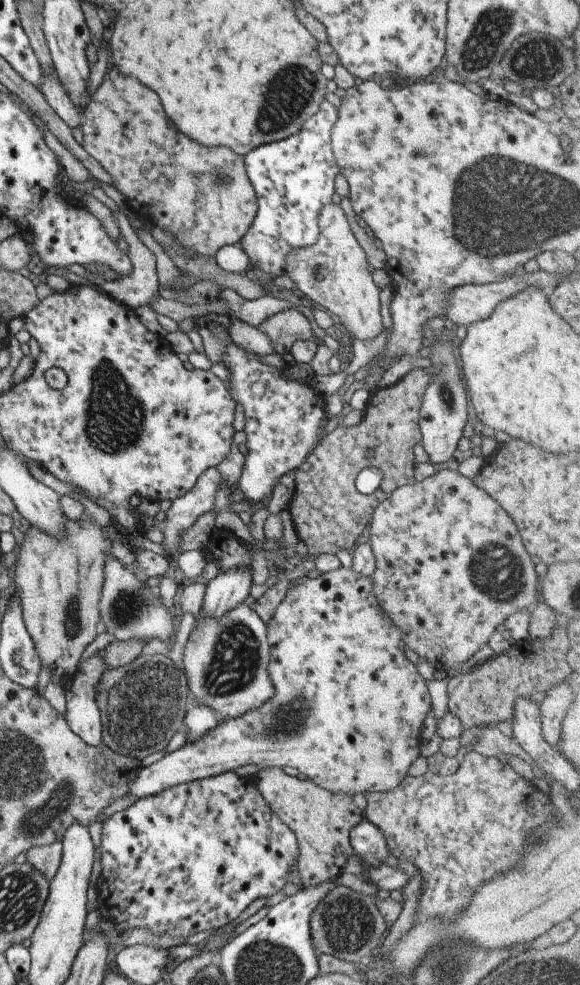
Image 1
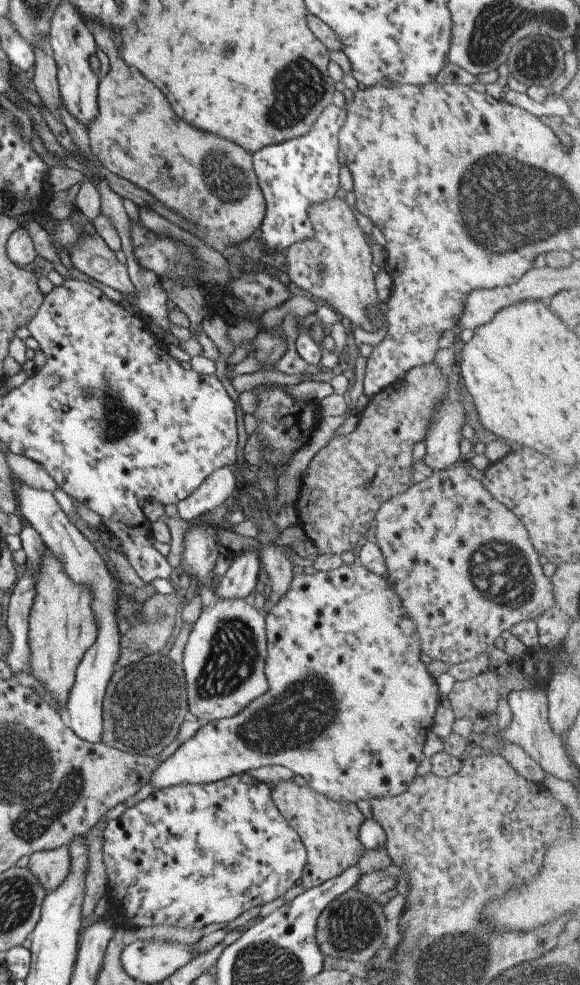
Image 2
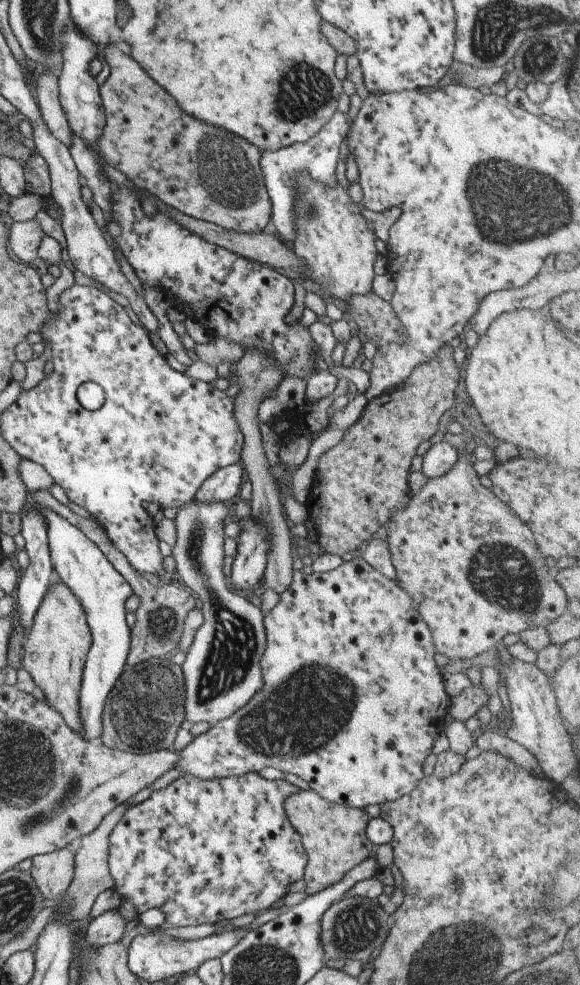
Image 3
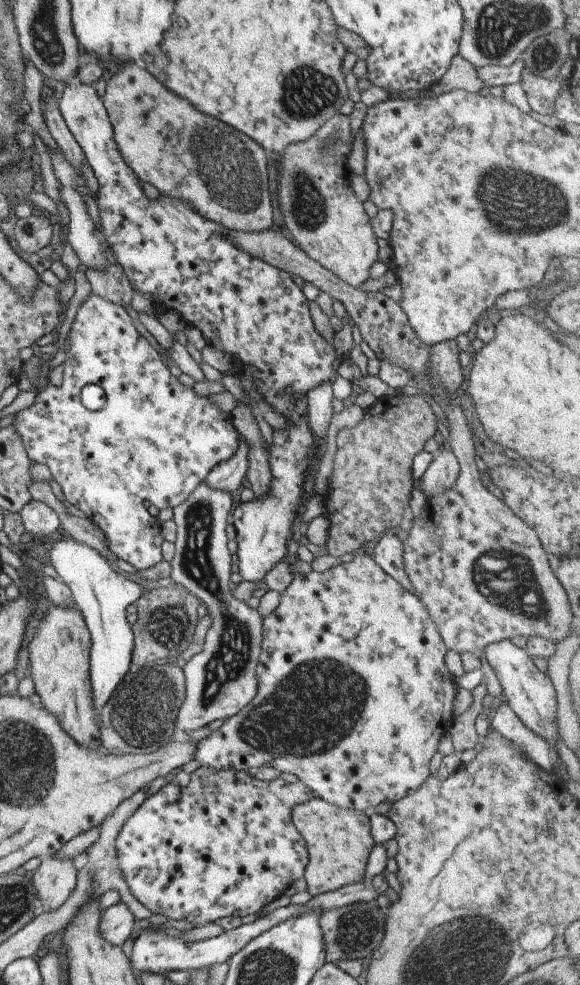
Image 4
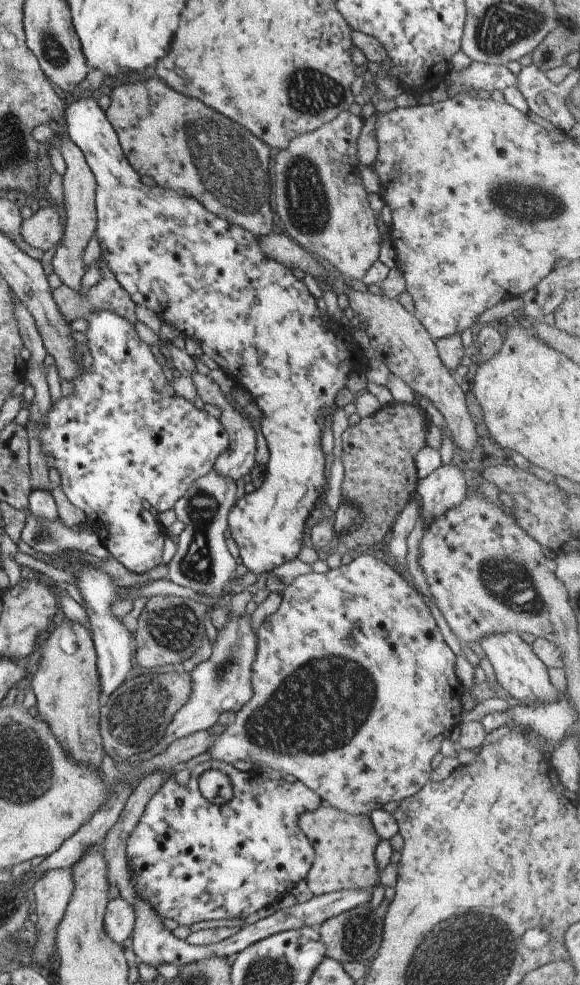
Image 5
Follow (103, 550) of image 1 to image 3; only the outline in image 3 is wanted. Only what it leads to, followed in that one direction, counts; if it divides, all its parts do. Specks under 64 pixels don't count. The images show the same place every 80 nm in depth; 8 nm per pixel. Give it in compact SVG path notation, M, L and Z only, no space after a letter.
M57 578L49 582L48 588L23 640L22 668L31 676L34 685L40 688L45 704L55 710L74 733L83 738L78 696L92 638L85 613L69 587Z

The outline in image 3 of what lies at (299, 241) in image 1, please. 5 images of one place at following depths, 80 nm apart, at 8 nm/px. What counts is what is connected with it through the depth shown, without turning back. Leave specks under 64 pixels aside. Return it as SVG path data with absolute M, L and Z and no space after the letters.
M335 111L331 115L331 118L325 121L324 126L304 143L295 143L276 151L267 151L260 154L262 177L270 200L270 222L268 229L271 229L283 242L290 244L295 234L292 223L292 192L296 189L294 186L296 176L301 171L307 171L313 180L332 187L336 180L335 166L337 166L339 144L341 144L341 140L343 140L345 134L348 132L347 127L347 116Z

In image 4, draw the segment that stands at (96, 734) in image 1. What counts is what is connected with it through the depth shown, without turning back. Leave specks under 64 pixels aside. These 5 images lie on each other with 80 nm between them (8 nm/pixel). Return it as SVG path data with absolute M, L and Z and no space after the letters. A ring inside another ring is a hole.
M59 530L48 544L47 560L58 574L58 581L70 589L76 608L90 634L89 676L94 709L101 708L113 689L129 671L134 634L125 621L125 607L144 593L150 585L139 583L115 572L94 548L74 541ZM145 586L145 587L144 587Z

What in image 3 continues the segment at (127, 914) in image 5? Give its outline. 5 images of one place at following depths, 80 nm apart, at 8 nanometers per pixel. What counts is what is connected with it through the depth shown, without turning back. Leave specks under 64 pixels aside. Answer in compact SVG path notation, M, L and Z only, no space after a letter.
M111 909L91 919L84 931L83 939L90 944L90 947L117 942L125 932L126 922L117 910Z

